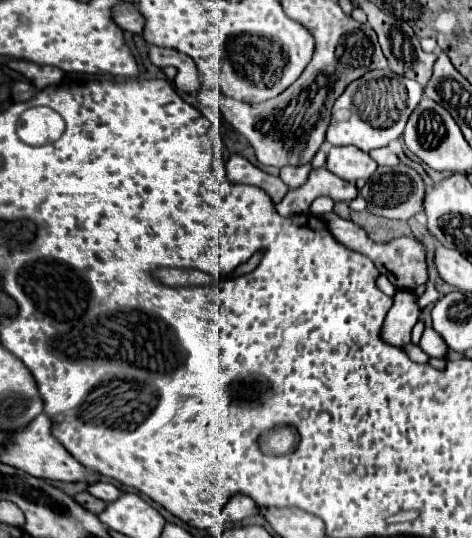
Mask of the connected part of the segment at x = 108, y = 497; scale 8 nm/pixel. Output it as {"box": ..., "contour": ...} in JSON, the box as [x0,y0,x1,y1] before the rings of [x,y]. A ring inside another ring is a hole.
{"box":[88,482,122,502],"contour":[[[94,482],[94,484],[88,486],[88,492],[90,492],[92,496],[104,500],[104,502],[114,502],[114,500],[122,494],[120,488],[116,488],[116,486],[110,484],[110,482]]]}

